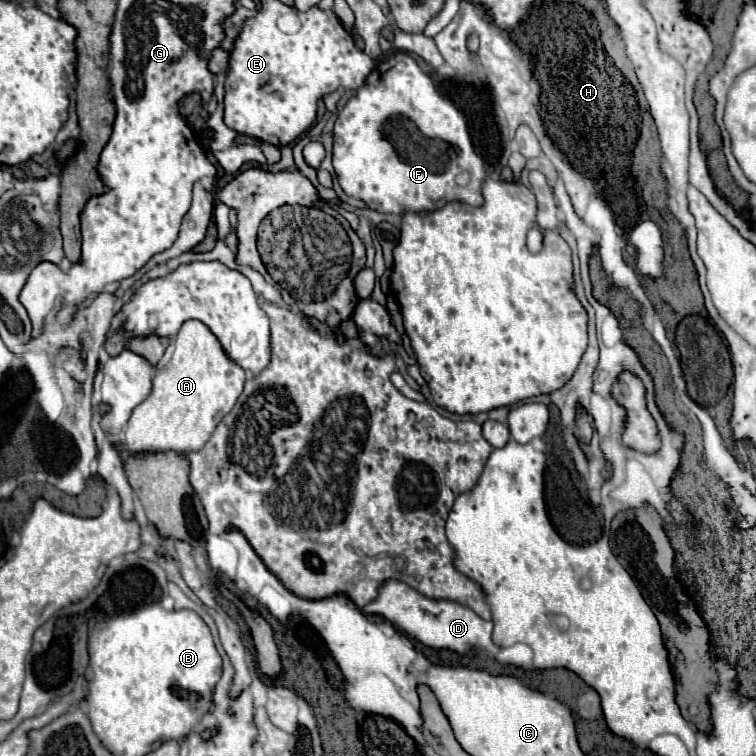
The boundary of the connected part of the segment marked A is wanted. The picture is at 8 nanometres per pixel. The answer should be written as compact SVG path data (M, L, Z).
M186 321L159 361L150 395L126 423L128 453L140 451L198 451L210 433L238 401L246 371L224 355L220 341L202 321Z

